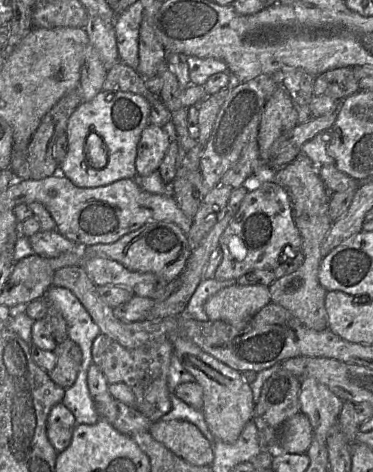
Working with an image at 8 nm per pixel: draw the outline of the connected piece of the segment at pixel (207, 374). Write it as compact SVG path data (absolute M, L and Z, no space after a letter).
M176 336L171 338L173 355L203 389L202 412L210 433L215 440L233 443L241 434L245 425L252 420L254 411L253 393L239 371L217 360L203 351L191 340Z

